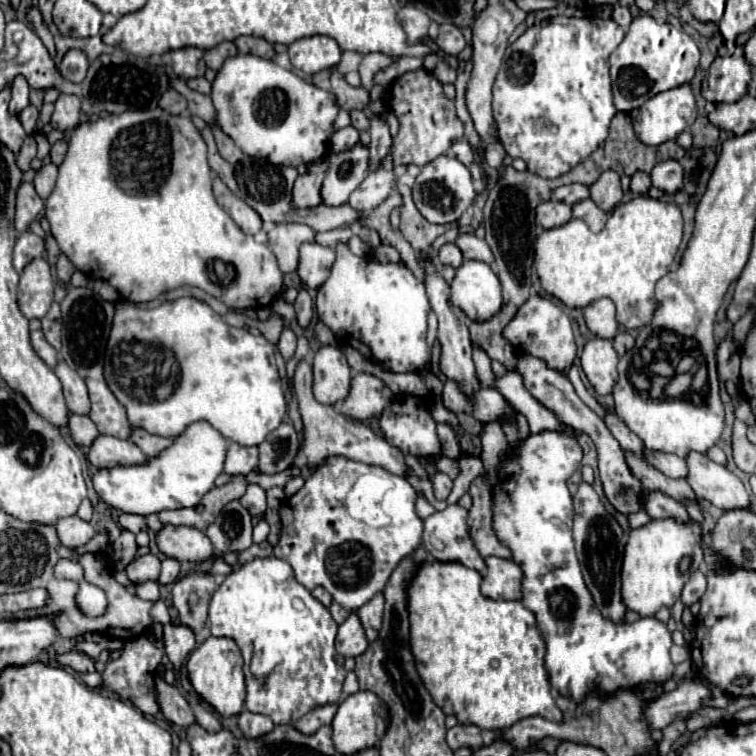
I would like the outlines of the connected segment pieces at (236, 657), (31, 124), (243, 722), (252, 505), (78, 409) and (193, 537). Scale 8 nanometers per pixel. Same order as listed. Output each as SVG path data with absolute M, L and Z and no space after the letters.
M206 638L188 658L186 662L188 678L192 688L198 696L202 696L220 716L228 718L242 712L246 686L244 686L244 672L242 672L242 656L232 638Z
M30 104L28 108L24 108L22 112L20 112L20 122L22 122L22 126L24 126L24 130L28 132L28 134L32 134L34 130L36 130L36 120L38 120L38 110Z
M244 710L238 718L238 726L246 738L260 738L260 736L272 732L274 722L264 714L252 714L252 712Z
M250 484L246 494L240 498L242 506L252 514L252 516L260 516L266 512L266 492L256 486L256 484Z
M60 360L60 364L54 368L56 376L62 382L64 388L64 398L74 414L90 414L90 398L88 398L88 388L84 380L66 364Z
M166 524L156 536L160 552L170 558L184 562L206 562L214 560L216 552L210 538L192 526L170 526Z

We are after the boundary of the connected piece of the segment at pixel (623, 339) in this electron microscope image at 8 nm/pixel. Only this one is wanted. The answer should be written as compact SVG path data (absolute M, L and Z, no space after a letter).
M628 332L616 334L616 338L614 338L614 348L616 348L616 352L618 352L620 356L624 356L624 352L628 352L632 346L634 346L634 336L632 336L632 334L628 334Z

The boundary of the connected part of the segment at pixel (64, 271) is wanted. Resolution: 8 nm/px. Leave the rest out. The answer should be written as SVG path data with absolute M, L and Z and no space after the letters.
M60 254L60 258L58 258L58 276L62 278L62 282L64 282L64 284L68 284L68 282L70 282L72 272L74 272L72 262L70 262L64 254Z

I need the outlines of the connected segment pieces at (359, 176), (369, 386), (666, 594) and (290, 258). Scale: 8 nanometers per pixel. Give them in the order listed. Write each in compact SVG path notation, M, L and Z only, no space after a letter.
M356 144L348 152L332 154L328 172L322 184L322 200L328 206L340 206L348 200L350 192L360 186L368 174L368 150Z
M360 372L352 378L352 392L344 400L340 412L352 420L368 420L378 416L392 398L392 390L380 378Z
M672 518L652 520L630 532L622 562L622 602L640 616L654 616L660 608L670 608L682 594L690 574L700 568L702 528L698 524L678 524Z
M276 224L268 230L268 246L284 274L296 272L298 248L304 242L316 242L314 236L316 232L304 224Z

